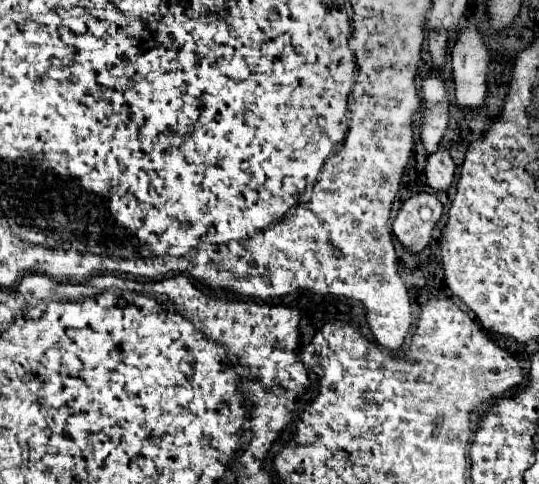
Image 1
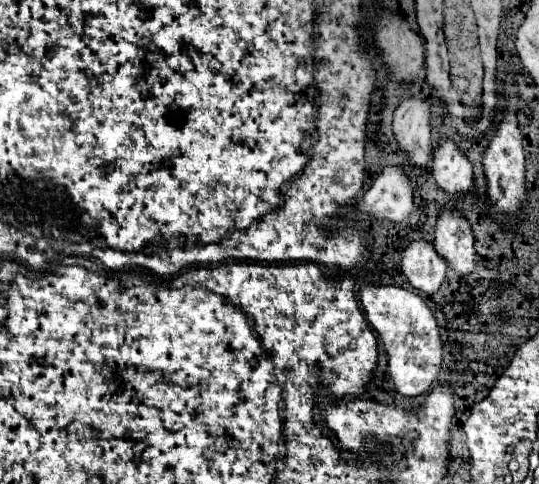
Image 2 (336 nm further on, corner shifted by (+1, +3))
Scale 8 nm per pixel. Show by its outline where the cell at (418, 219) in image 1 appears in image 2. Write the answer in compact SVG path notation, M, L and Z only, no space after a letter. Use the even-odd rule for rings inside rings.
M410 241L402 251L402 273L412 287L436 293L446 275L446 261L428 241Z

